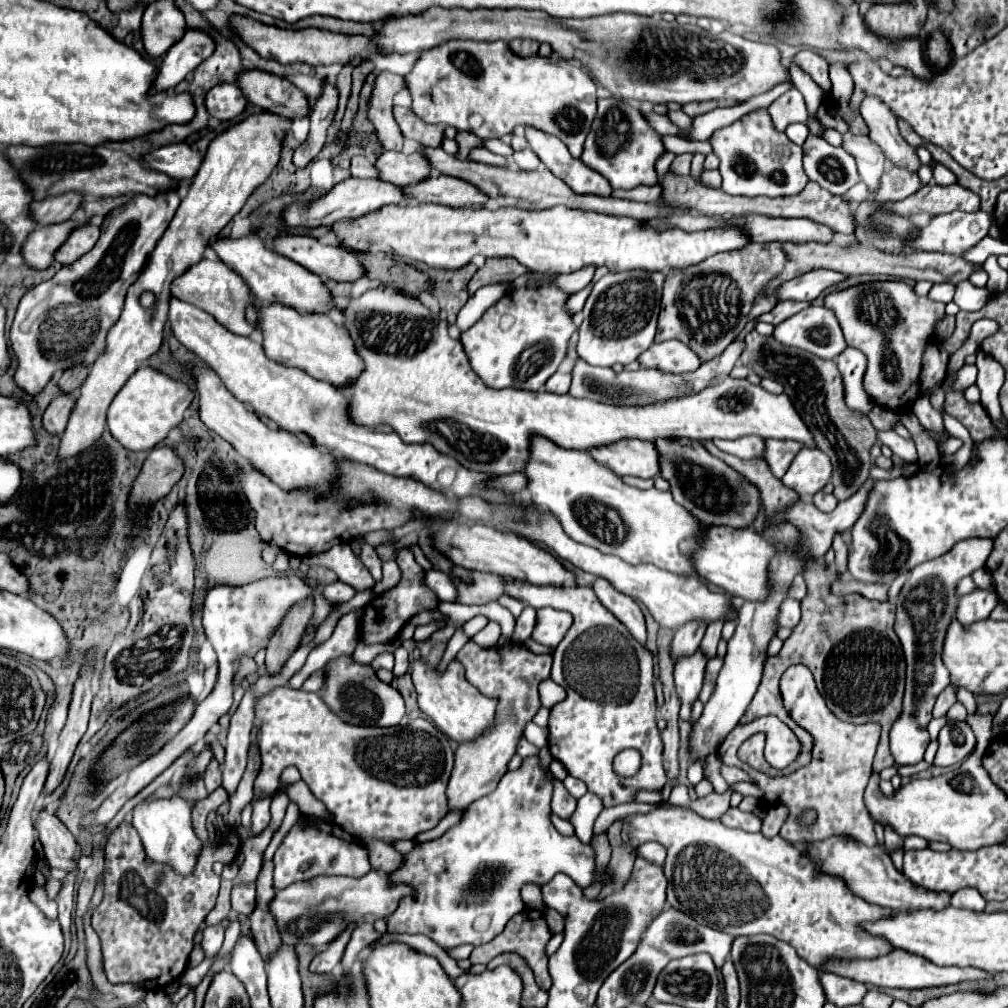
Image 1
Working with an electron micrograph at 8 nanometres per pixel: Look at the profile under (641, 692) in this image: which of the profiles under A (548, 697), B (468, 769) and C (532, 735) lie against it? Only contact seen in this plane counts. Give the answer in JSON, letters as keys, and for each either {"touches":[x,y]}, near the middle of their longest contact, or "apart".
{"A":{"touches":[562,687]},"B":{"touches":[551,666]},"C":{"touches":[547,737]}}

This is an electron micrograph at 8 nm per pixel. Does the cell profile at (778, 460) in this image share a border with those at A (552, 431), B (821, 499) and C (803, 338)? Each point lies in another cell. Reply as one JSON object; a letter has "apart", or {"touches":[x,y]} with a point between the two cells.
{"A":{"touches":[785,439]},"B":"apart","C":"apart"}

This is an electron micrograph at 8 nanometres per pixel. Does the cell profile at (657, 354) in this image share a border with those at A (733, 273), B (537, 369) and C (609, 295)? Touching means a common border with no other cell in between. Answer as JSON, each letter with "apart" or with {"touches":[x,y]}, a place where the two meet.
{"A":{"touches":[684,343]},"B":"apart","C":{"touches":[644,350]}}

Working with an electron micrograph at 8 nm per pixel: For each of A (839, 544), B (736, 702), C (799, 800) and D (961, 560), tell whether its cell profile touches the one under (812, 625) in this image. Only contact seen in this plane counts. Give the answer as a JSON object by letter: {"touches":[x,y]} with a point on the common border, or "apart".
{"A":{"touches":[837,571]},"B":{"touches":[755,691]},"C":{"touches":[806,729]},"D":{"touches":[903,687]}}

